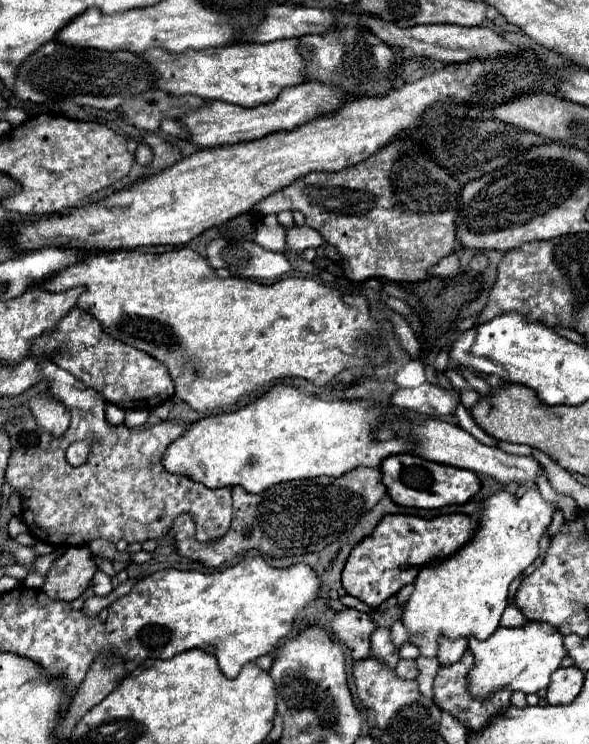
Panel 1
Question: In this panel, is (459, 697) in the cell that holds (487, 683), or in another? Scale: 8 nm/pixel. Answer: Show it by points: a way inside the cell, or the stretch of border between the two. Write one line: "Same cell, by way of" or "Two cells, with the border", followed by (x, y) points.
Two cells, with the border (475, 659), (473, 669), (468, 673), (468, 691), (473, 696), (486, 698), (493, 695), (497, 690), (502, 690), (502, 687), (510, 688), (513, 692)

